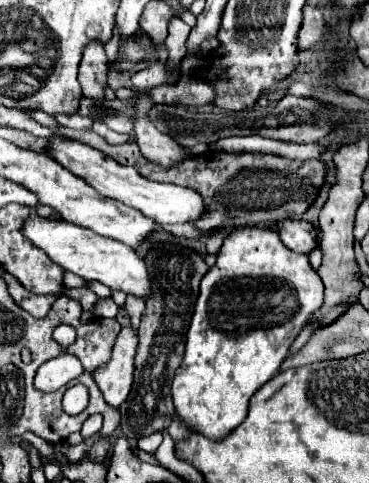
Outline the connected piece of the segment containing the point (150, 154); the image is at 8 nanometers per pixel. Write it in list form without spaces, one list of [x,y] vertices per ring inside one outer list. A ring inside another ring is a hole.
[[[136,96],[138,120],[134,122],[134,134],[144,158],[148,158],[148,162],[154,162],[156,166],[162,166],[162,168],[170,168],[170,166],[176,166],[178,162],[184,162],[186,158],[192,158],[194,156],[192,152],[180,146],[172,136],[156,130],[146,120],[146,112],[152,104],[154,102],[150,98]]]

